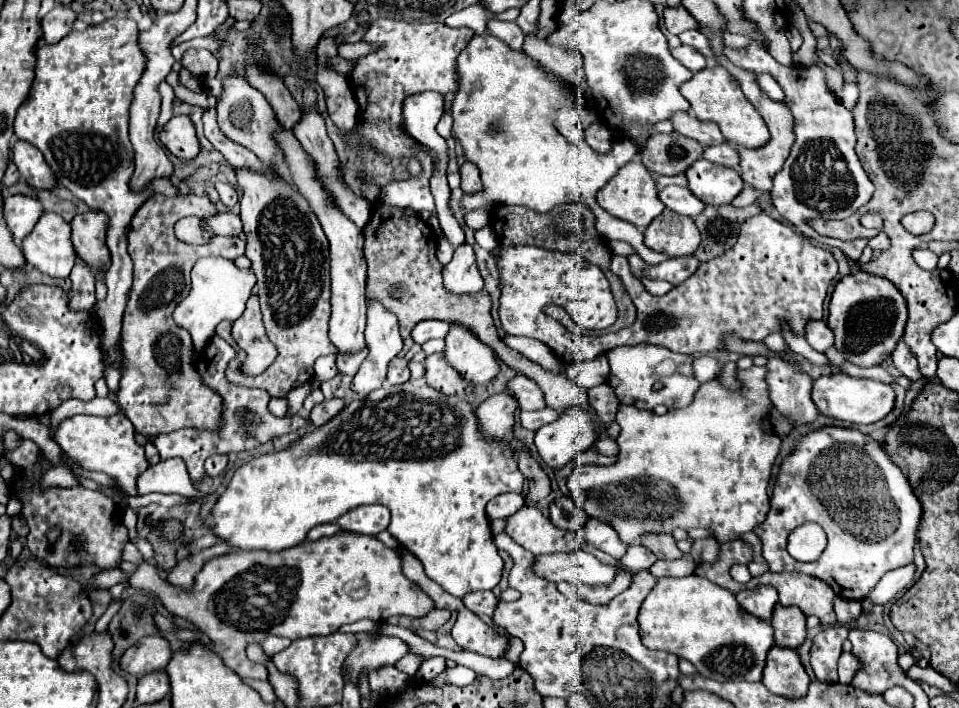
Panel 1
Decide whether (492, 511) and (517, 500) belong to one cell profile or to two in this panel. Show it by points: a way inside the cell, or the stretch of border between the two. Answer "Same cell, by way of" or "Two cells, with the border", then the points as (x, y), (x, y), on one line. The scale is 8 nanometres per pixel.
Same cell, by way of (493, 511)

